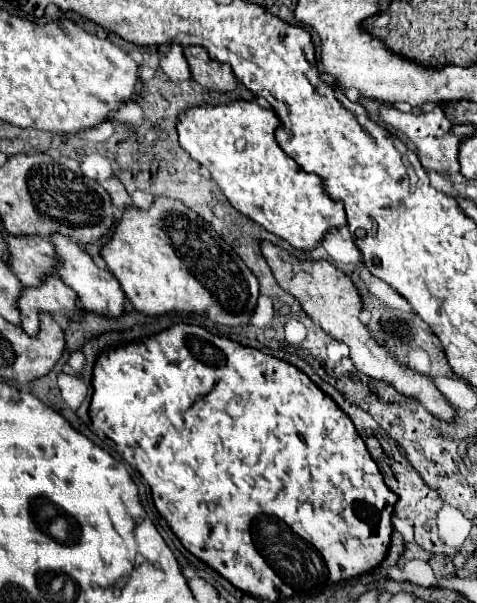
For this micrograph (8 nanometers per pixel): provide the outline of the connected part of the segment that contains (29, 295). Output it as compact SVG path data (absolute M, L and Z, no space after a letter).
M46 275L40 285L36 287L24 287L24 293L18 299L20 309L20 321L22 329L28 335L38 333L38 313L40 311L58 311L66 317L74 317L82 307L78 305L78 297L68 285L64 285L56 275Z

